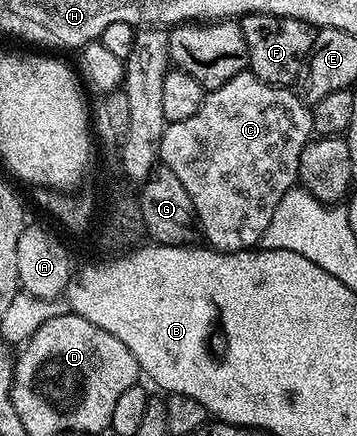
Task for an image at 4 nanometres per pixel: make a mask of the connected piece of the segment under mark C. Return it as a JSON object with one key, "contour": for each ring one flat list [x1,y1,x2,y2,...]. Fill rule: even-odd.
{"contour":[[246,72,227,80,227,84,208,91,203,104,199,104,199,112,187,116,187,120,168,123,159,143,159,158,164,166,175,172,175,176,179,176,183,188,187,188,187,196,191,196,191,204,197,213,200,233,205,233,204,241,215,250,226,252,251,250,260,243,263,232,267,232,267,224,271,224,271,216,275,216,275,208,279,205,279,200,283,200,283,196,287,196,287,192,298,185,299,156,313,137,313,111,297,93,287,86,272,86,262,78,256,78,252,72]]}

